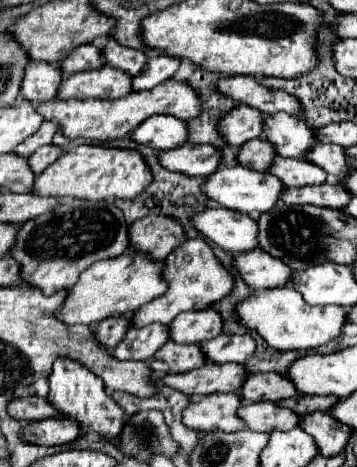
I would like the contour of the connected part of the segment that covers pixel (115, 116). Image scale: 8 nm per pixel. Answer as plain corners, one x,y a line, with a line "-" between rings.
164,81
158,87
150,91
138,91
128,93
128,97
122,99
86,99
86,101
74,101
74,99
54,99
44,101
36,105
36,111
44,117
44,121
54,121
62,135
68,139
92,139
92,141
112,141
122,139
126,133
134,131
146,117
152,115
174,115
182,121
194,119
202,107
196,91
186,81

